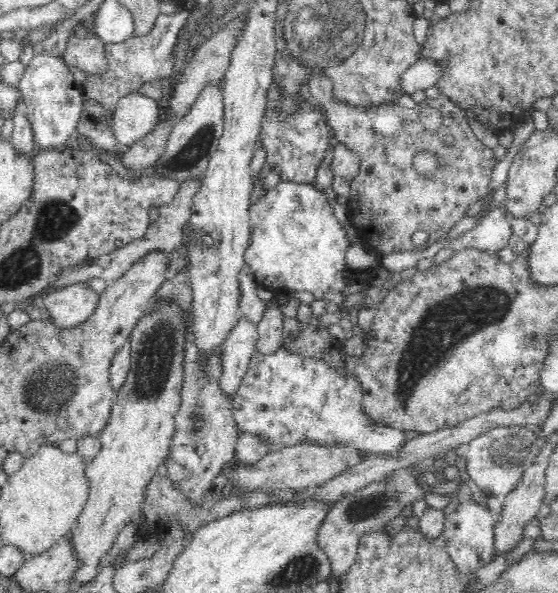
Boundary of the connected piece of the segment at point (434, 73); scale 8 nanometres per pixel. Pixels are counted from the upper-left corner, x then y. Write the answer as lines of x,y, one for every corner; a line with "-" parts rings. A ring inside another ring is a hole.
418,60
399,76
399,87
403,94
420,97
426,88
435,84
440,73
439,64

